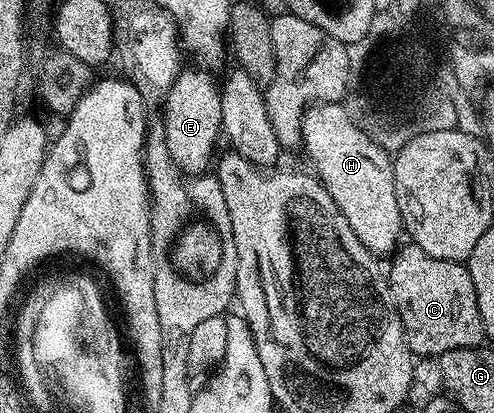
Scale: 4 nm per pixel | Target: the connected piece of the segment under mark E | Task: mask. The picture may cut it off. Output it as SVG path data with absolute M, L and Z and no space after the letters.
M187 66L178 73L163 100L161 122L165 127L165 145L173 162L190 176L201 176L214 161L214 147L222 133L223 103L217 79L215 81L207 68L195 66Z

